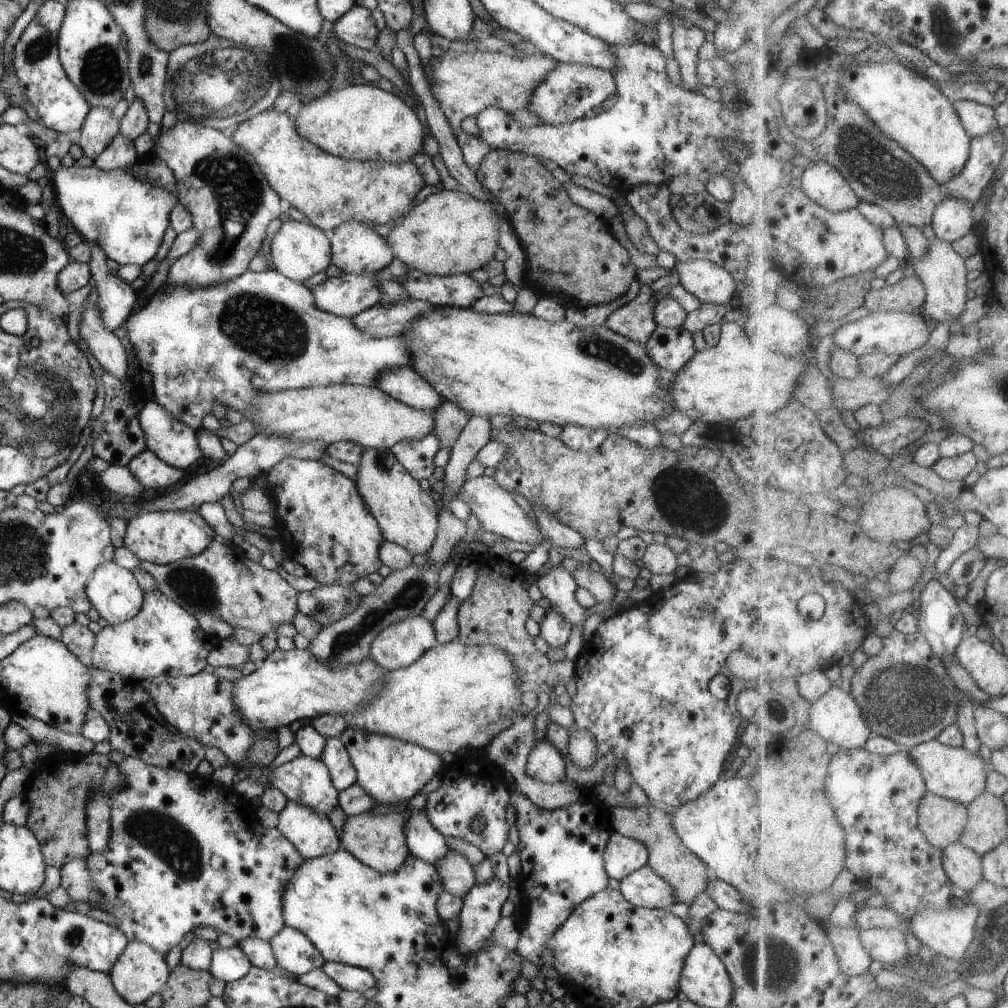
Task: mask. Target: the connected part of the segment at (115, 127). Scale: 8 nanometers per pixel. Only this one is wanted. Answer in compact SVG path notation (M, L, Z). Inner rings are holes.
M92 107L82 123L78 140L83 154L92 159L97 157L121 132L119 122L120 119L112 114L110 107Z

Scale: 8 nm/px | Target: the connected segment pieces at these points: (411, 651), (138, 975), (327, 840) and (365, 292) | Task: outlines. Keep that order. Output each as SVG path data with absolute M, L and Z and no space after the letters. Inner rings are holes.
M420 613L383 628L371 642L369 656L377 665L393 671L410 666L437 643L435 628Z
M130 941L108 972L116 992L133 1007L145 1003L159 992L166 984L169 974L170 968L165 961L165 955L140 941Z
M288 801L278 818L277 829L305 859L332 854L341 848L339 835L330 819L310 807Z
M362 271L359 273L342 273L340 276L328 277L312 290L313 299L317 309L325 310L327 313L350 319L358 313L373 307L379 302L381 288L377 283L377 272Z

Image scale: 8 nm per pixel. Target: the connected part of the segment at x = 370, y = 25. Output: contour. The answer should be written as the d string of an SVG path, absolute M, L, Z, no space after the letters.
M354 5L343 14L334 24L336 38L356 48L374 48L379 37L376 22L372 18L371 10L362 5Z

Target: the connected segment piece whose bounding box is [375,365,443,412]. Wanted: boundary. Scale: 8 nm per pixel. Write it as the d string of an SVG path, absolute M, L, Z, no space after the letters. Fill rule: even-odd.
M408 365L382 371L378 375L375 386L393 399L420 410L430 409L435 412L435 408L443 401L442 397L437 393L437 390L434 390L427 380L424 380L424 378Z

